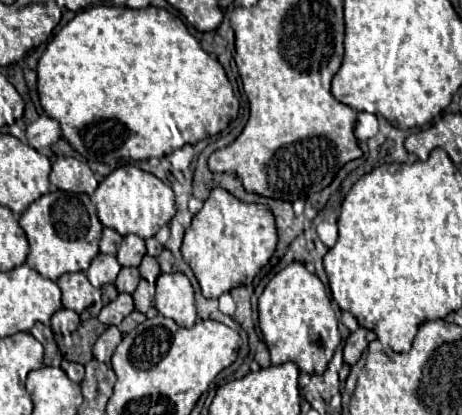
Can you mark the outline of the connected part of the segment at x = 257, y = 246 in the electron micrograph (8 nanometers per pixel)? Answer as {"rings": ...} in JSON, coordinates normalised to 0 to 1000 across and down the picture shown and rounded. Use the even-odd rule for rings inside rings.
{"rings":[[[468,451],[455,460],[442,499],[416,523],[390,605],[424,663],[437,711],[455,720],[476,716],[506,692],[541,687],[558,653],[584,629],[597,581],[593,518],[576,494],[519,484],[498,460]]]}

